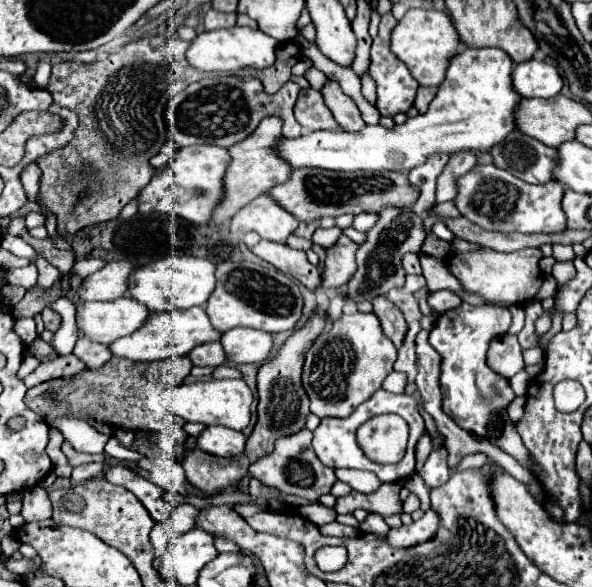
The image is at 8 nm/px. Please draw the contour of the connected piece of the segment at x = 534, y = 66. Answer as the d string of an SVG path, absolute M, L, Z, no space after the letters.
M535 59L517 63L511 77L513 87L523 97L555 97L563 87L559 71L553 65Z

